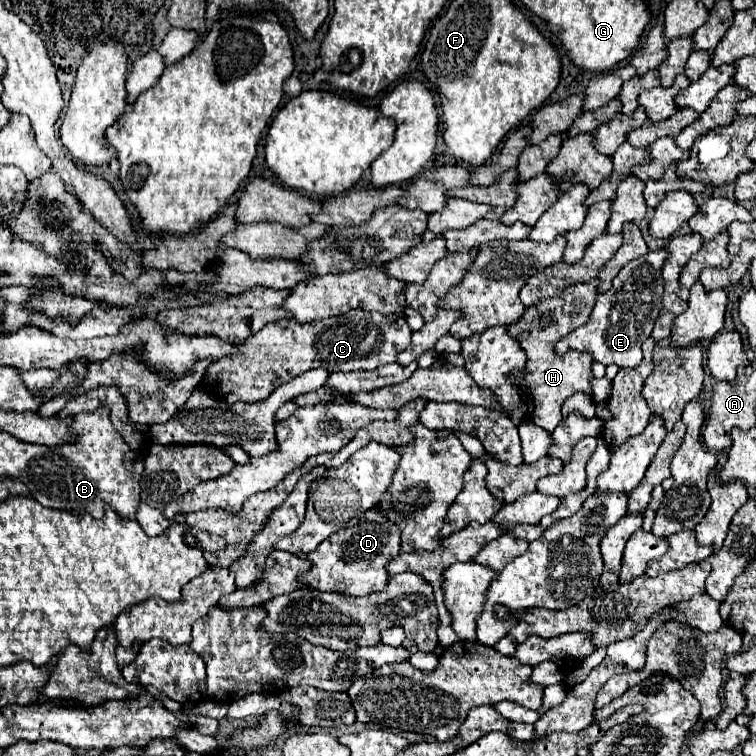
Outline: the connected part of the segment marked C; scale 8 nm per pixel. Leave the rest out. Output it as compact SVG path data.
M350 311L340 317L296 325L296 321L274 321L248 337L236 353L224 355L206 369L206 387L212 395L228 403L256 403L266 399L280 383L288 383L300 373L328 365L334 371L372 371L392 363L396 353L410 341L410 327L404 317L384 317L380 313Z

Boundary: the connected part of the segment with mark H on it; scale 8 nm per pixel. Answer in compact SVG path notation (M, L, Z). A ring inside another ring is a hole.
M596 281L568 285L558 297L542 299L538 305L526 307L524 315L516 323L506 325L508 335L518 341L518 345L526 351L528 357L524 371L518 375L520 393L524 397L524 403L528 405L530 419L546 431L556 429L556 425L560 423L560 409L568 397L582 391L590 399L594 399L590 385L592 357L588 357L588 353L576 353L576 351L568 351L566 355L556 355L554 345L588 321L596 301L596 287L598 287Z

